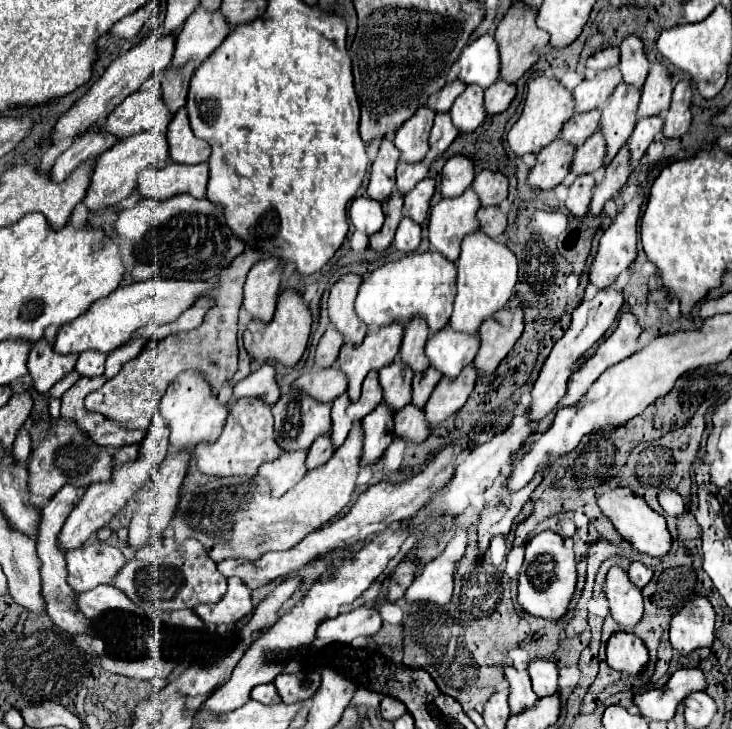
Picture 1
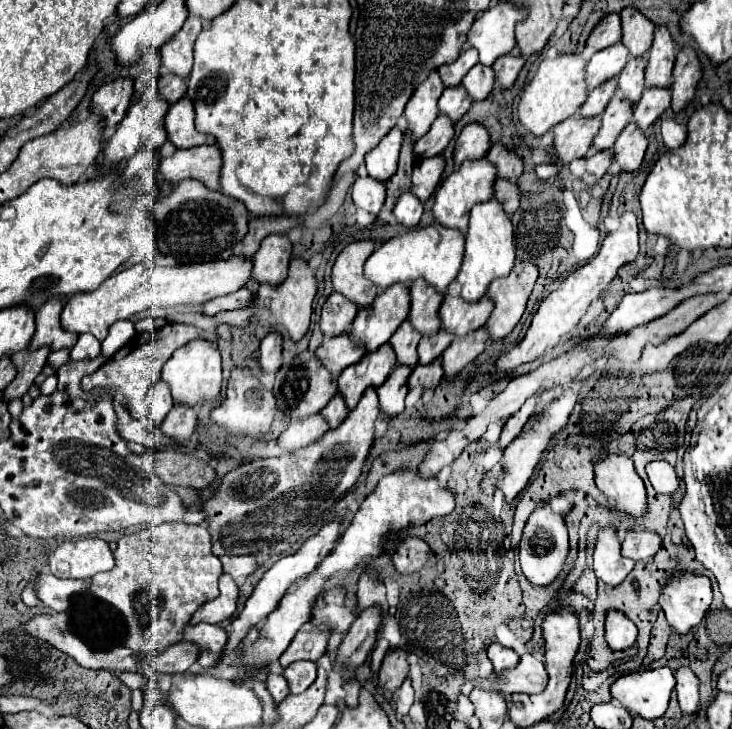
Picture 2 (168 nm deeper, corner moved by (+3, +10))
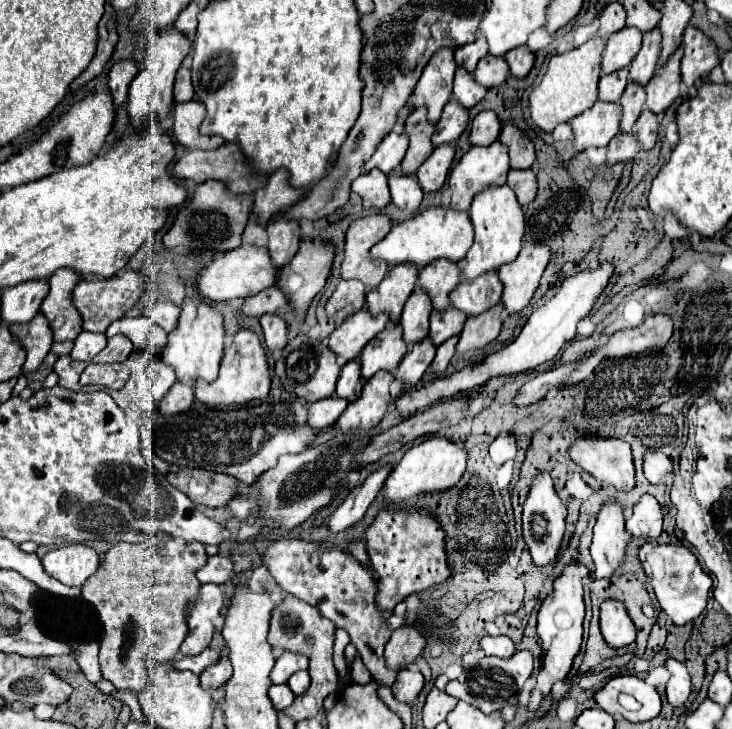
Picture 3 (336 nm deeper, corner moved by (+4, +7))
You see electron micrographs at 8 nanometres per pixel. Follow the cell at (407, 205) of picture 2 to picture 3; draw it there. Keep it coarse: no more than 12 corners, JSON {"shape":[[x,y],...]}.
{"shape":[[389,173],[391,201],[417,213],[423,189],[415,175]]}

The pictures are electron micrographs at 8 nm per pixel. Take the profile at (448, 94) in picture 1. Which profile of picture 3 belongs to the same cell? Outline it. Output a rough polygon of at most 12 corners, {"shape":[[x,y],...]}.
{"shape":[[485,37],[455,51],[457,65],[473,71],[489,53]]}

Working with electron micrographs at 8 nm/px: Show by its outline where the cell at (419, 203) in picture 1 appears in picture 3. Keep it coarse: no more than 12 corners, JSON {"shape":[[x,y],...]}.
{"shape":[[445,143],[417,169],[423,191],[443,187],[455,145]]}

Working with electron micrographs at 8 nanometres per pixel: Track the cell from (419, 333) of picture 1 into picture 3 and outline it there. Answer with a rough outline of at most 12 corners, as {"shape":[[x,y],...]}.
{"shape":[[431,261],[417,285],[433,299],[433,309],[449,309],[449,293],[461,281],[455,261]]}

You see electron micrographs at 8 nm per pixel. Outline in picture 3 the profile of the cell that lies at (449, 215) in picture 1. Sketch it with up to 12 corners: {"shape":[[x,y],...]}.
{"shape":[[471,147],[449,175],[451,207],[467,211],[489,185],[505,185],[509,149]]}

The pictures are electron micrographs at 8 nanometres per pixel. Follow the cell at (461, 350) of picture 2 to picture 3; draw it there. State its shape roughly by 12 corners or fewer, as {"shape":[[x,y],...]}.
{"shape":[[503,303],[469,317],[457,353],[491,343],[503,325]]}

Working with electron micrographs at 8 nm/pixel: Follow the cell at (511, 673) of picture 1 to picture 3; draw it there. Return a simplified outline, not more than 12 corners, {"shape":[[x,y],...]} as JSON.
{"shape":[[483,637],[485,655],[511,657],[515,645],[509,637]]}

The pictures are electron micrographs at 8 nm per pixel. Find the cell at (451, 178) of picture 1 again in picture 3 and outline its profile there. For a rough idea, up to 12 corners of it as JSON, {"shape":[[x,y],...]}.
{"shape":[[495,111],[471,123],[471,145],[489,145],[501,133]]}

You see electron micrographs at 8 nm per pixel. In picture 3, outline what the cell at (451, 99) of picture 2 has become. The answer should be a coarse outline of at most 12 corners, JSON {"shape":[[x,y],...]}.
{"shape":[[457,67],[453,97],[471,109],[487,93],[473,73]]}

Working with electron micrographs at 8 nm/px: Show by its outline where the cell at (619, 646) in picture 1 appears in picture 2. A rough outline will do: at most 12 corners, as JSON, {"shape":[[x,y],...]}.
{"shape":[[608,610],[606,642],[612,650],[634,646],[638,630],[618,610]]}

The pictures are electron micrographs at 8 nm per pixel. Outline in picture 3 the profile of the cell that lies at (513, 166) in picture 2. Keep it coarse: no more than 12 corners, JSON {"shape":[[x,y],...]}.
{"shape":[[513,123],[499,135],[509,147],[511,167],[529,169],[535,161],[531,139]]}

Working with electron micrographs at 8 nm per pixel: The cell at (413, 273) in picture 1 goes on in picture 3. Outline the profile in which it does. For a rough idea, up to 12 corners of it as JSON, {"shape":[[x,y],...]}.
{"shape":[[433,205],[371,249],[389,267],[439,257],[473,245],[469,213]]}

